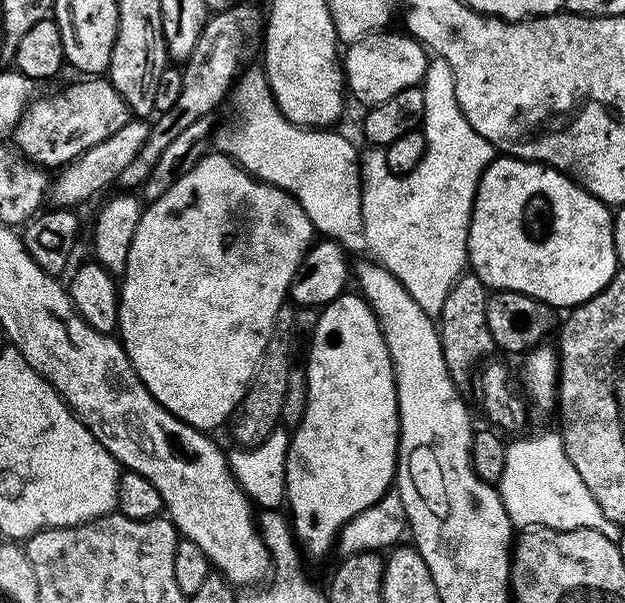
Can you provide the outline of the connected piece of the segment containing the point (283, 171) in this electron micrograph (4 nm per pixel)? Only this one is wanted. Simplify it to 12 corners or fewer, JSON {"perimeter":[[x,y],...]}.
{"perimeter":[[262,68],[240,73],[220,153],[367,249],[360,150],[295,125]]}

